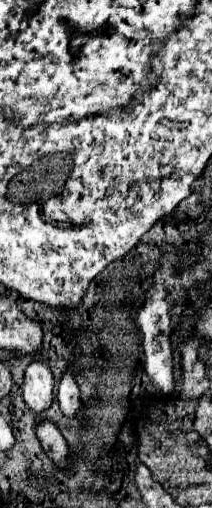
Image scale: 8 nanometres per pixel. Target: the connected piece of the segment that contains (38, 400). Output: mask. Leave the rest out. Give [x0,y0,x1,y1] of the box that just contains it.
[23,362,53,414]

